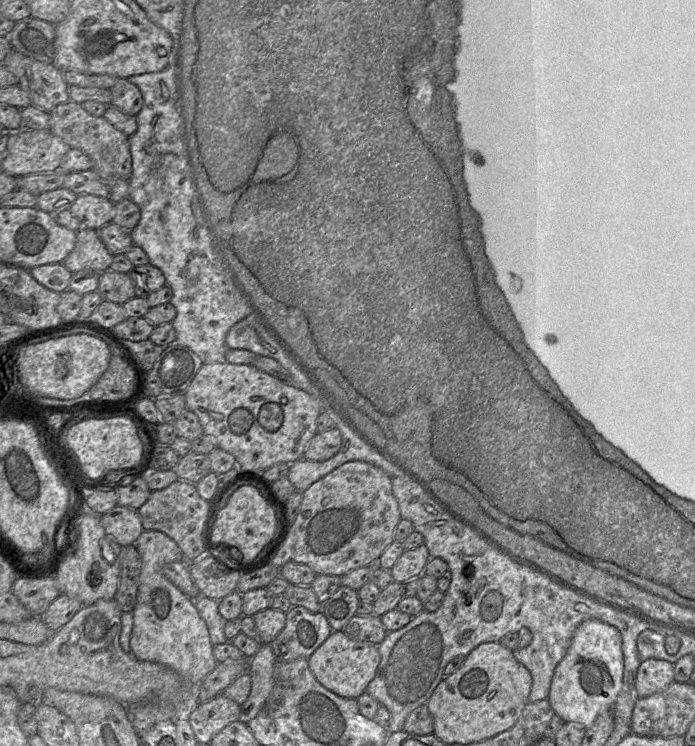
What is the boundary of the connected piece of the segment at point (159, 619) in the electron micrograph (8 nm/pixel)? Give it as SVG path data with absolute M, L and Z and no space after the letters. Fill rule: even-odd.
M144 530L135 541L135 547L141 556L141 573L136 605L132 611L132 655L139 661L163 664L184 679L200 684L218 664L207 625L194 601L162 574L164 565L183 560L182 550L170 537L156 530Z

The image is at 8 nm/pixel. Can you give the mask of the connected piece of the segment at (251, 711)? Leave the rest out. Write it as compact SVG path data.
M261 644L249 660L248 673L251 677L251 691L240 707L238 721L247 724L264 706L273 688L273 672L277 658L270 644Z

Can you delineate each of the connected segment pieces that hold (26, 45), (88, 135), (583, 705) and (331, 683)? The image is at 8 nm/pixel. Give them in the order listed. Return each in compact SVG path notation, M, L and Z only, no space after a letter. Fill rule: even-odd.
M29 16L16 22L9 35L14 50L39 62L52 63L56 57L56 26Z
M70 100L50 112L50 130L71 148L86 153L93 161L93 169L100 175L130 180L132 156L129 137L116 129L104 116L94 116L82 104Z
M586 620L576 629L570 647L555 669L548 701L565 723L590 727L602 710L613 707L623 682L624 657L620 632L598 620Z
M342 630L332 631L307 659L308 665L315 678L326 689L343 698L357 699L376 675L380 664L378 645L355 640Z

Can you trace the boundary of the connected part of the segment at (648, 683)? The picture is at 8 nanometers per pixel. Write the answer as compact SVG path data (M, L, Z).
M648 659L640 663L635 688L640 698L646 698L668 688L674 682L674 665L665 660Z

